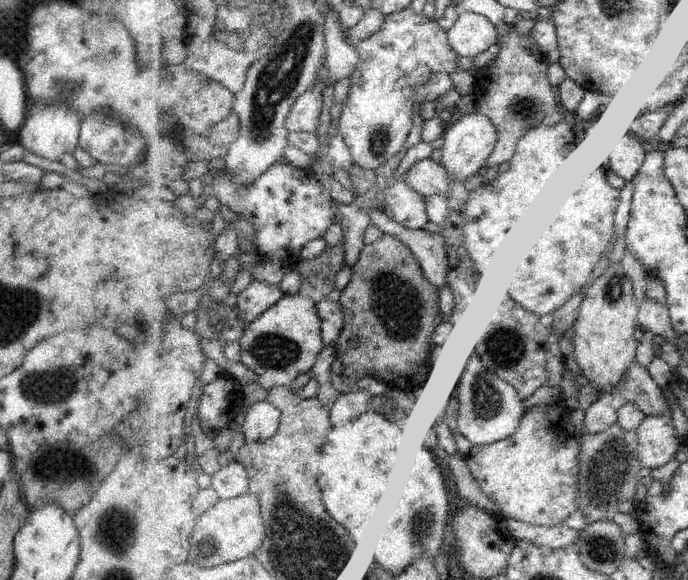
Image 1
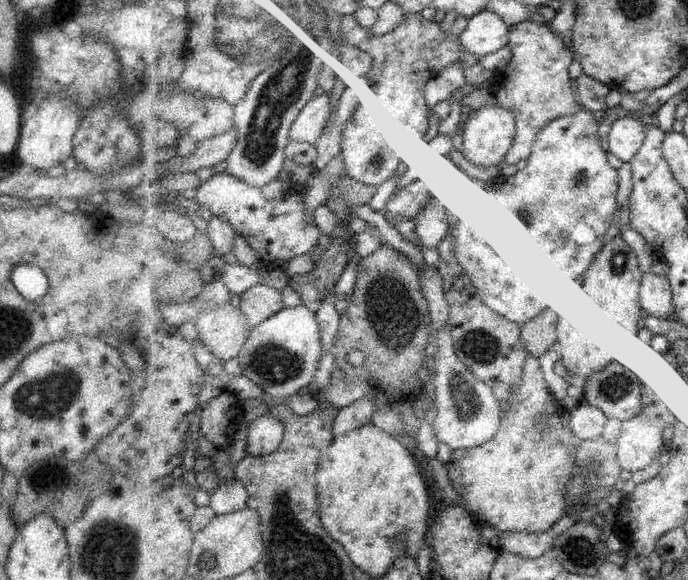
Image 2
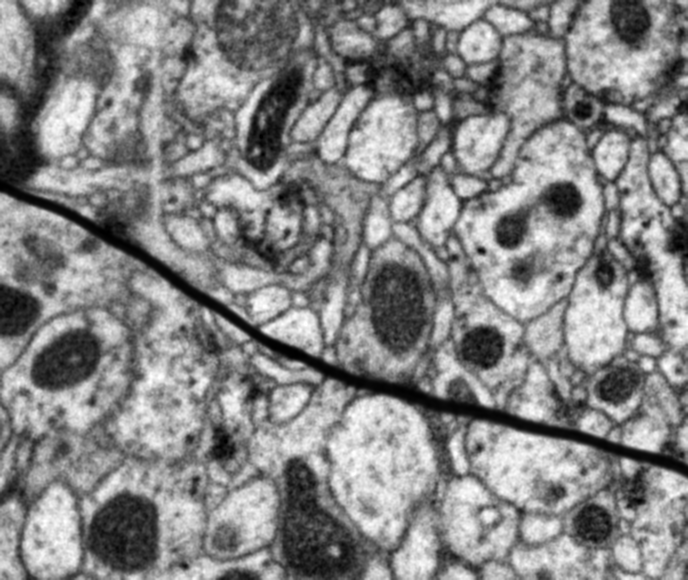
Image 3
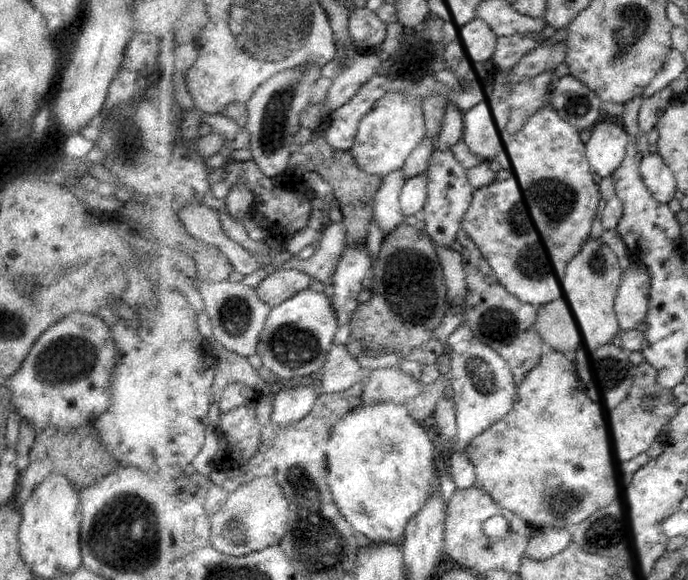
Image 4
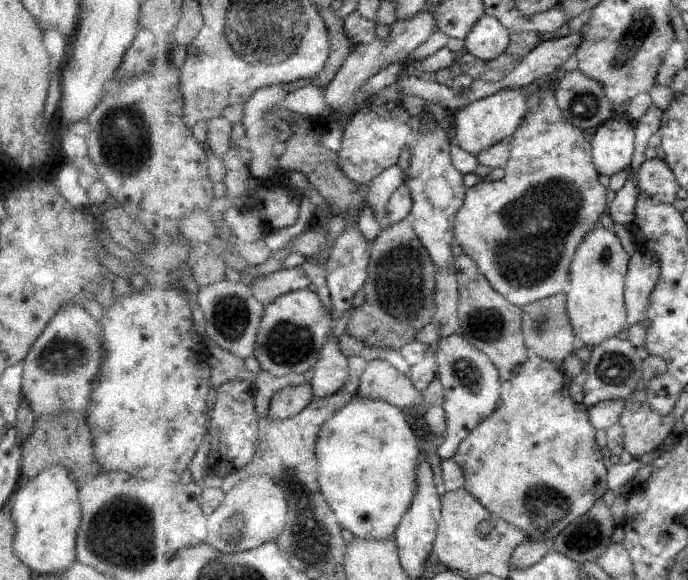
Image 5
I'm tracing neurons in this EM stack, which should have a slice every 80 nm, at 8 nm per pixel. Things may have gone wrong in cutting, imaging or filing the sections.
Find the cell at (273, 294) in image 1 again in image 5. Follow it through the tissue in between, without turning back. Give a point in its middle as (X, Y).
(289, 280)

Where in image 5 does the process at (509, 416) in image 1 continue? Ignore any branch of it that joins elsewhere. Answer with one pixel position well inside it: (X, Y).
(473, 387)

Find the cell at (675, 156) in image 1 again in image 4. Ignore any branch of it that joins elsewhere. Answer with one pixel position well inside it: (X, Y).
(658, 178)

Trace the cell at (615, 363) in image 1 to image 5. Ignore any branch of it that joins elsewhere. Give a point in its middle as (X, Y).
(600, 269)

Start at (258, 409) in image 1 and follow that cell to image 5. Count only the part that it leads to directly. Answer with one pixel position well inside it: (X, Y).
(290, 402)

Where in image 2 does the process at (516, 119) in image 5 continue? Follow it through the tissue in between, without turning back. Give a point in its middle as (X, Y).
(491, 133)

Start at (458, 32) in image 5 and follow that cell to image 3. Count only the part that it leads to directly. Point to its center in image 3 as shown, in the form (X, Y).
(461, 8)

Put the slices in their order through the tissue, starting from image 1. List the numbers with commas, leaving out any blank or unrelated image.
1, 2, 3, 4, 5

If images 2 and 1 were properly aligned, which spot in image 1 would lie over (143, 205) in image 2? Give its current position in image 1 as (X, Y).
(150, 187)

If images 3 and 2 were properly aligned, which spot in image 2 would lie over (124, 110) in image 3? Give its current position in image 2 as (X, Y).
(117, 112)

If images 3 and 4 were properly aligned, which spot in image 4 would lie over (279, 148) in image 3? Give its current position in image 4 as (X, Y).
(291, 136)

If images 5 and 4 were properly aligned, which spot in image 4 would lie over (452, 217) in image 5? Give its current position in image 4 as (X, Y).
(460, 215)

